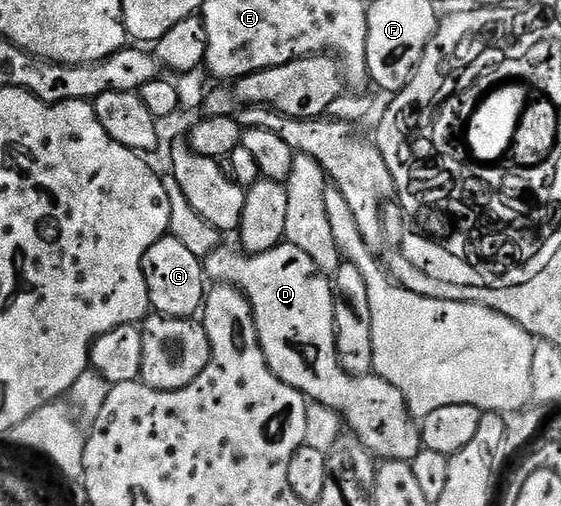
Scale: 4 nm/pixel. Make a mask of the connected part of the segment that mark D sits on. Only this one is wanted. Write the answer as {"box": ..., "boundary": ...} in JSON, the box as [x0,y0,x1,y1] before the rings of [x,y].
{"box":[224,242,422,461],"boundary":[[[287,242],[257,256],[235,251],[224,256],[225,277],[252,304],[258,342],[269,370],[311,403],[330,406],[330,410],[341,413],[351,435],[357,436],[373,457],[381,461],[412,461],[422,447],[420,429],[398,386],[390,386],[390,382],[375,374],[352,376],[340,365],[334,330],[334,284],[316,267],[314,258]]]}

